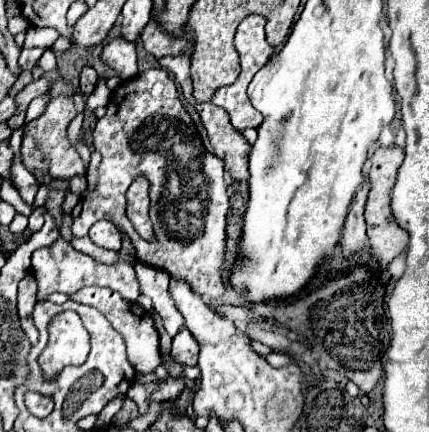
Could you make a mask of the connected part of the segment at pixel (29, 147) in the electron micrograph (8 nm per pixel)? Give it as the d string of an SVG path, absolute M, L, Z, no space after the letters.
M54 99L52 103L46 105L44 113L26 123L24 125L24 137L22 137L22 163L28 163L28 169L34 173L34 171L42 171L46 175L50 175L52 179L56 177L64 177L64 175L78 175L76 169L82 169L84 171L84 165L82 165L82 159L80 155L72 149L70 141L68 141L68 125L70 121L76 117L76 107L72 103L72 99Z

